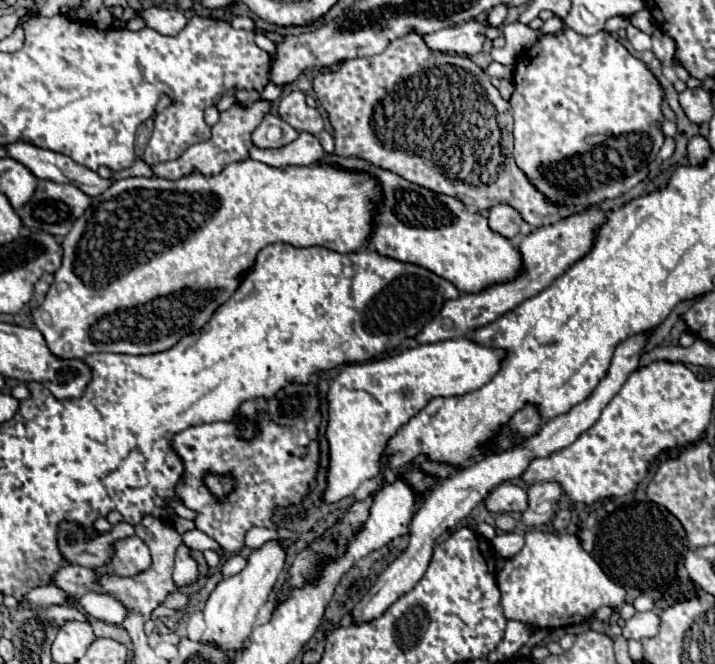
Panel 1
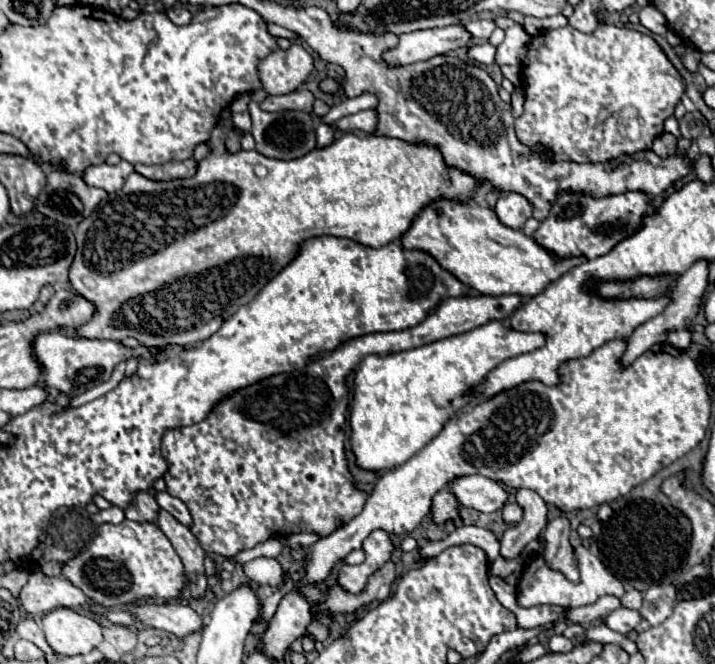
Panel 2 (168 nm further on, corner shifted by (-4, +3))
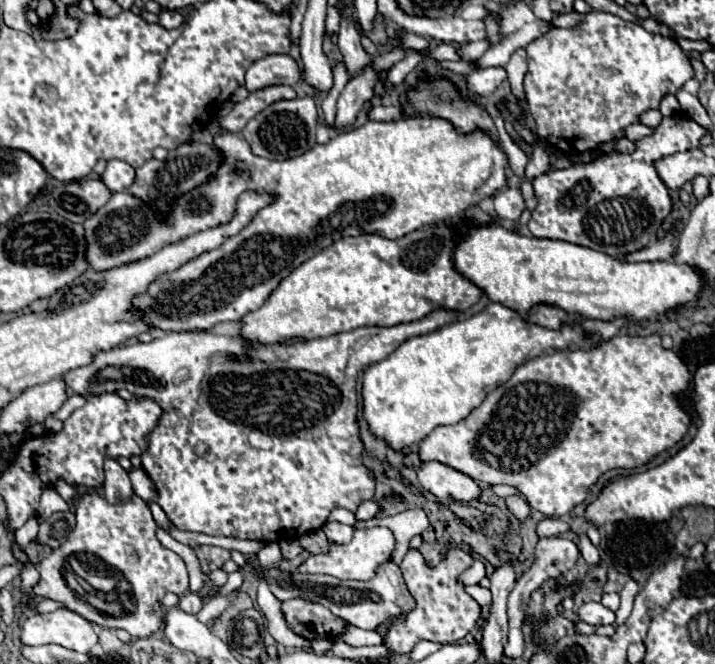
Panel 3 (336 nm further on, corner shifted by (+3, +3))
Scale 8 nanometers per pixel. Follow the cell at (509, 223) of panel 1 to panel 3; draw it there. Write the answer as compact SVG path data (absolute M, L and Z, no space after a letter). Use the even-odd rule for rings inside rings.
M503 189L495 195L495 213L501 221L517 221L525 209L523 195L519 189Z

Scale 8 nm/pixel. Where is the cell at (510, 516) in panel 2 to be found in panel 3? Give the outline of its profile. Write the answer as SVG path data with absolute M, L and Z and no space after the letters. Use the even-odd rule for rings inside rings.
M519 495L507 497L505 503L507 503L507 509L511 511L511 515L513 515L515 519L525 519L525 517L529 515L529 511L531 511L531 507L527 505L527 501L525 501L523 497L519 497Z

